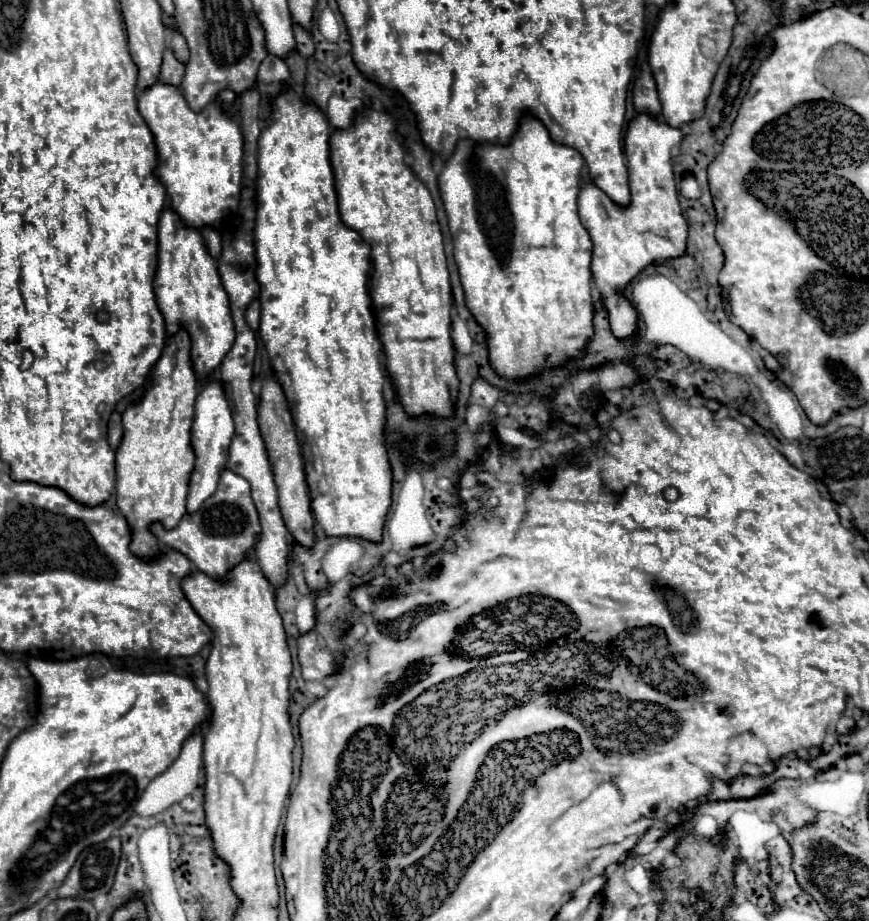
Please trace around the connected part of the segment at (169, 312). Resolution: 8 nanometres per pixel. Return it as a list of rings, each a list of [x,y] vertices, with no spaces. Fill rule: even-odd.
[[[165,210],[159,218],[159,266],[153,290],[165,316],[167,334],[171,336],[179,330],[187,330],[191,334],[191,362],[195,374],[201,380],[213,376],[235,340],[229,300],[223,292],[215,260],[203,244],[201,232],[185,228],[173,210]]]

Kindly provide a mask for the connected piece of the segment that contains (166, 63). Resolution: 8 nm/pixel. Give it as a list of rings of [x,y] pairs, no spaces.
[[[167,48],[165,56],[163,56],[163,66],[161,66],[161,82],[163,84],[171,84],[171,86],[181,86],[185,76],[185,66],[173,56],[173,52]]]

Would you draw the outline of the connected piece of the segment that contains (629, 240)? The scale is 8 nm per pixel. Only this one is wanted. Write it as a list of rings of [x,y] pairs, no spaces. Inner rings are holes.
[[[647,114],[637,116],[625,134],[631,204],[625,208],[613,204],[609,196],[593,184],[583,186],[579,194],[579,216],[593,240],[591,274],[601,294],[603,308],[609,314],[611,332],[619,340],[633,340],[639,330],[637,310],[623,294],[625,286],[651,264],[663,264],[671,258],[685,256],[687,250],[689,226],[681,214],[671,168],[671,150],[681,140],[681,130],[653,120]]]

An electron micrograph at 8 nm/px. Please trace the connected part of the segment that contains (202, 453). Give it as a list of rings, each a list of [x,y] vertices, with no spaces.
[[[211,378],[203,384],[203,388],[197,396],[195,418],[193,418],[193,426],[191,426],[191,448],[195,454],[195,468],[193,468],[191,480],[189,480],[187,514],[195,514],[199,510],[199,506],[215,492],[219,476],[225,468],[227,450],[229,450],[233,434],[235,434],[235,428],[233,428],[233,416],[231,416],[227,398],[223,396],[221,384]]]

